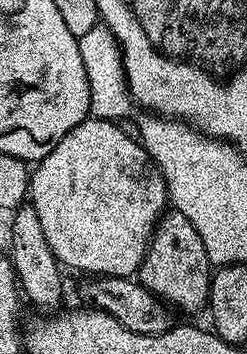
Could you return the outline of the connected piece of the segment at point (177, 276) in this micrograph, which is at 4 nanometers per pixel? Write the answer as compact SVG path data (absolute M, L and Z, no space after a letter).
M175 210L165 211L152 232L152 240L140 264L139 283L163 300L177 313L204 312L208 306L208 291L211 290L213 269L206 258L206 246L194 226L186 219L186 214Z

